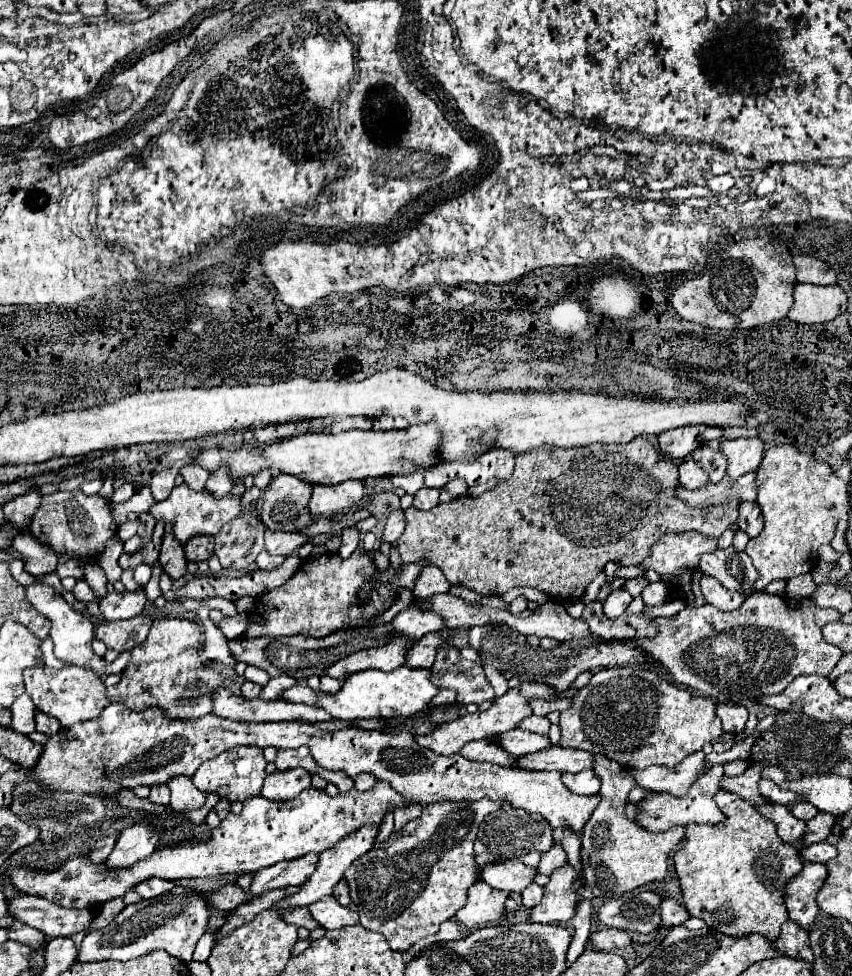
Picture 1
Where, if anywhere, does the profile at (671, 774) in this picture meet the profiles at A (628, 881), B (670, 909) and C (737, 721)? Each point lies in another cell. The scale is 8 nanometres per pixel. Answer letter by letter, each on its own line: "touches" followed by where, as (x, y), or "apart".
A: touches (633, 777)
B: apart
C: apart

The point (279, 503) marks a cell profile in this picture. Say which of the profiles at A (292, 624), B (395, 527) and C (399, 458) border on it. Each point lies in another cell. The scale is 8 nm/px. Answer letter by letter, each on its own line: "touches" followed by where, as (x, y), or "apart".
A: apart
B: apart
C: touches (295, 477)

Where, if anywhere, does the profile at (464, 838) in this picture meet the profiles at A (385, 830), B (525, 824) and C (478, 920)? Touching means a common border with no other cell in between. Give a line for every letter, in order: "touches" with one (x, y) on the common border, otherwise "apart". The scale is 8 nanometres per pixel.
A: touches (382, 841)
B: touches (476, 837)
C: touches (465, 897)

